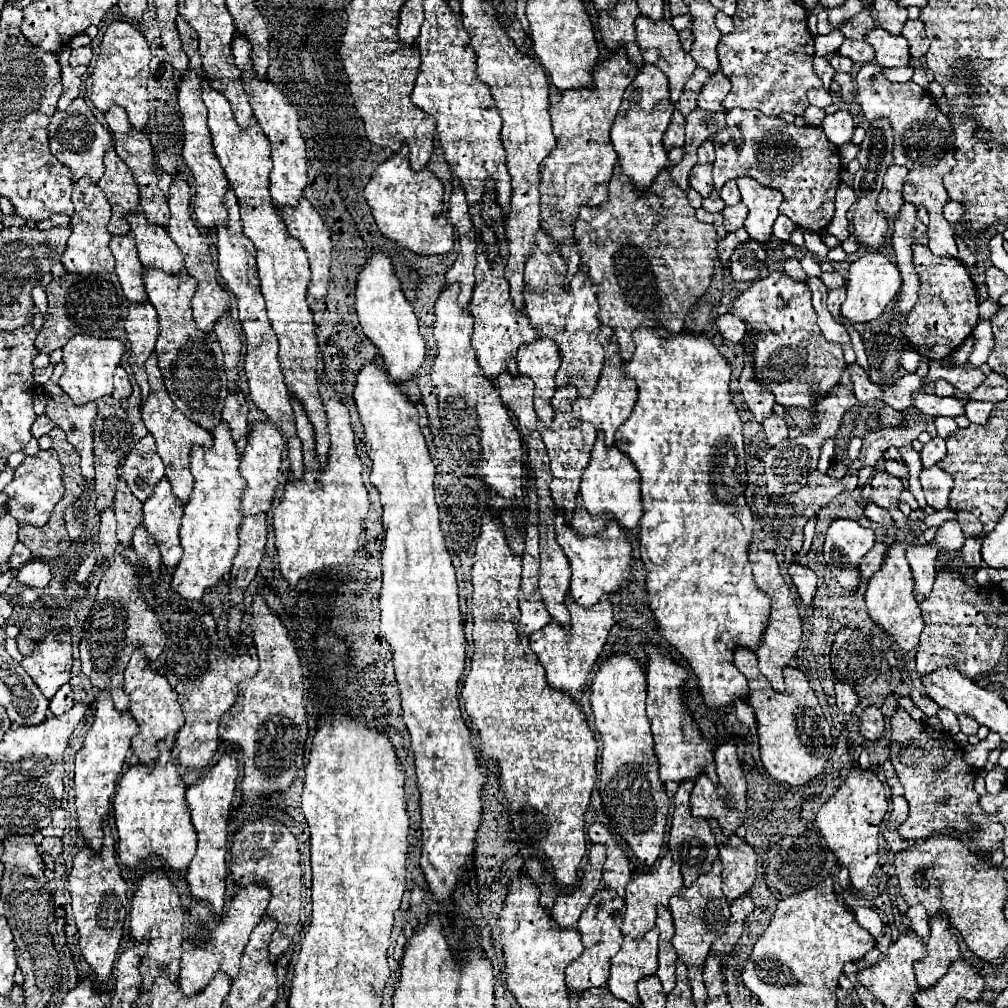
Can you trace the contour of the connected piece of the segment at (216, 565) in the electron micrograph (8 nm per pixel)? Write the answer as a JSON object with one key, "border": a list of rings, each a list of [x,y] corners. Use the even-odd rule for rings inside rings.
{"border":[[[224,422],[218,424],[218,428],[212,430],[214,446],[212,448],[192,448],[190,452],[190,470],[194,476],[194,492],[190,496],[188,506],[182,514],[182,526],[180,526],[180,542],[182,542],[182,558],[172,574],[172,590],[184,598],[184,600],[202,600],[208,588],[216,586],[232,568],[234,556],[238,552],[238,526],[240,526],[240,492],[244,490],[244,478],[238,472],[240,456],[236,454],[234,440],[230,436],[230,430]]]}

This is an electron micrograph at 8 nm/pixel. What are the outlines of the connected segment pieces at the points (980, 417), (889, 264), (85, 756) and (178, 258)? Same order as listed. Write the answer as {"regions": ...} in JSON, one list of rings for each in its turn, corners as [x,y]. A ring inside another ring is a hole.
{"regions":[[[[968,400],[966,402],[966,416],[970,422],[974,424],[986,424],[988,416],[990,416],[992,404],[990,402],[978,402],[978,400]]],[[[866,252],[858,260],[850,262],[848,282],[846,282],[846,300],[842,304],[842,312],[850,322],[870,322],[878,318],[884,308],[896,298],[902,286],[902,274],[898,266],[882,252]]],[[[102,690],[96,702],[98,704],[96,704],[96,714],[94,714],[94,724],[92,724],[90,732],[86,734],[84,746],[78,750],[76,760],[74,760],[78,828],[86,840],[86,846],[92,852],[100,852],[100,848],[102,848],[102,838],[104,838],[102,822],[108,816],[110,796],[116,790],[118,776],[120,776],[120,772],[124,768],[124,760],[130,752],[130,740],[138,732],[138,724],[132,720],[130,712],[124,712],[124,714],[116,712],[108,690]]],[[[128,214],[130,232],[136,238],[136,250],[144,268],[158,268],[170,274],[184,270],[184,258],[178,246],[170,240],[166,228],[148,222],[142,214]]]]}

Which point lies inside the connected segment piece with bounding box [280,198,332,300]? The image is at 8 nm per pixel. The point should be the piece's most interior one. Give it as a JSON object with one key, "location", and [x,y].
{"location":[304,223]}

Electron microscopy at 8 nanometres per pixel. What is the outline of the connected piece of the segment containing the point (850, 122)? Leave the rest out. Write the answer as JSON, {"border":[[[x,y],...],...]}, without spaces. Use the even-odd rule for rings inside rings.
{"border":[[[838,110],[824,118],[824,134],[836,146],[844,146],[854,136],[854,118],[848,110]]]}

